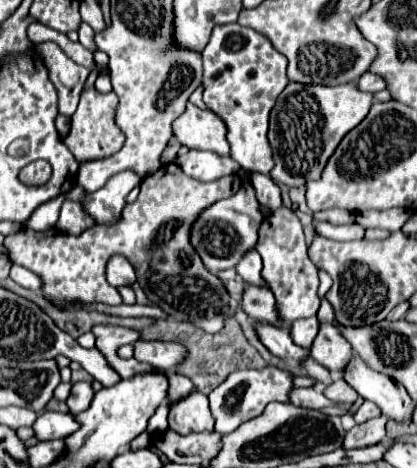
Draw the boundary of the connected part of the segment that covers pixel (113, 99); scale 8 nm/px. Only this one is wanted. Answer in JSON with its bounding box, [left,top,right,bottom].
[63,87,125,161]

